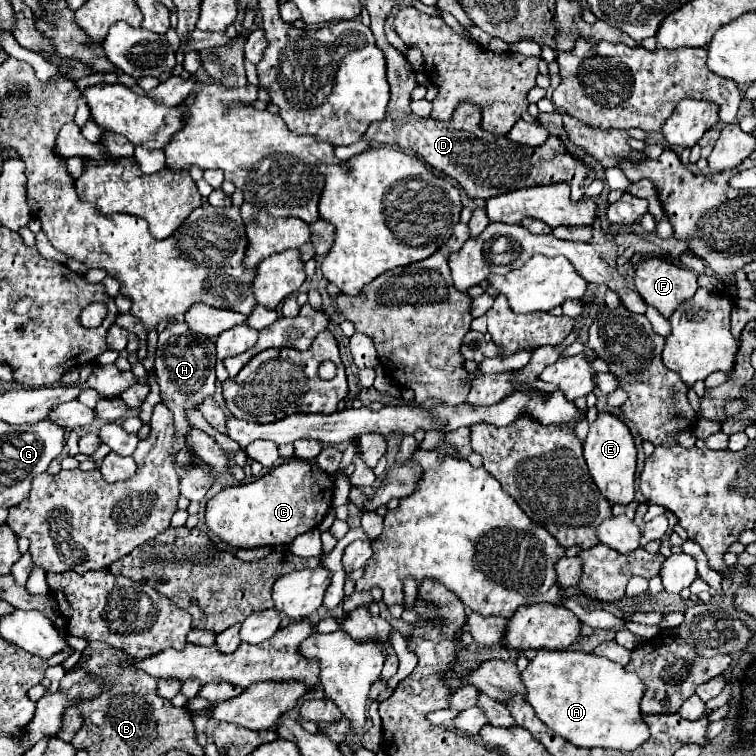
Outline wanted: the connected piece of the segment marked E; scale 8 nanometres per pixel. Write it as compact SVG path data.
M600 413L590 425L584 441L584 459L598 491L618 505L628 505L634 499L634 473L636 473L636 447L628 427L610 413Z

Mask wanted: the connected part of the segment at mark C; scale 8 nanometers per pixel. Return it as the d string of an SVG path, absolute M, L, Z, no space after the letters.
M290 459L280 467L270 469L264 477L226 487L206 503L204 523L224 543L236 549L250 549L260 545L288 545L296 535L320 525L330 509L334 479L322 473L316 463Z

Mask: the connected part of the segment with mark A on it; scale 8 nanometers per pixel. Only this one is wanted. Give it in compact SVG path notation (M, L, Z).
M538 649L530 659L528 667L520 673L522 685L526 689L526 701L534 707L536 715L560 737L578 747L608 747L608 749L624 749L632 751L638 745L646 743L650 731L642 721L640 699L644 695L644 683L638 675L628 673L622 665L582 651L548 651Z

